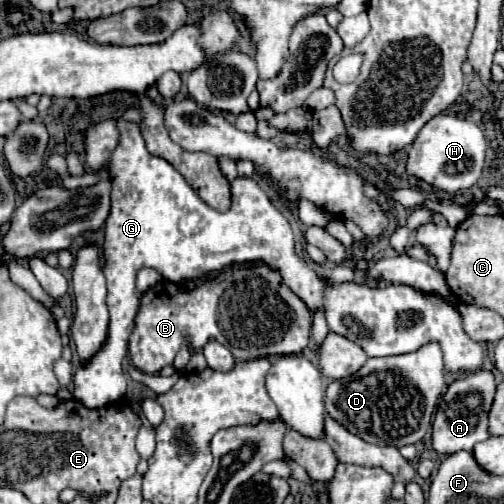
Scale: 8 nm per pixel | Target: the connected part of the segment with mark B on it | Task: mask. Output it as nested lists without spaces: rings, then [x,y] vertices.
[[[269,265],[227,267],[215,279],[203,281],[189,291],[175,287],[173,293],[169,293],[169,289],[171,285],[167,283],[161,291],[149,289],[141,295],[139,311],[129,337],[129,357],[131,363],[143,373],[159,373],[163,367],[171,365],[185,343],[189,343],[189,349],[201,351],[209,339],[215,339],[239,361],[267,355],[297,355],[309,343],[313,311],[283,283],[281,273]]]

